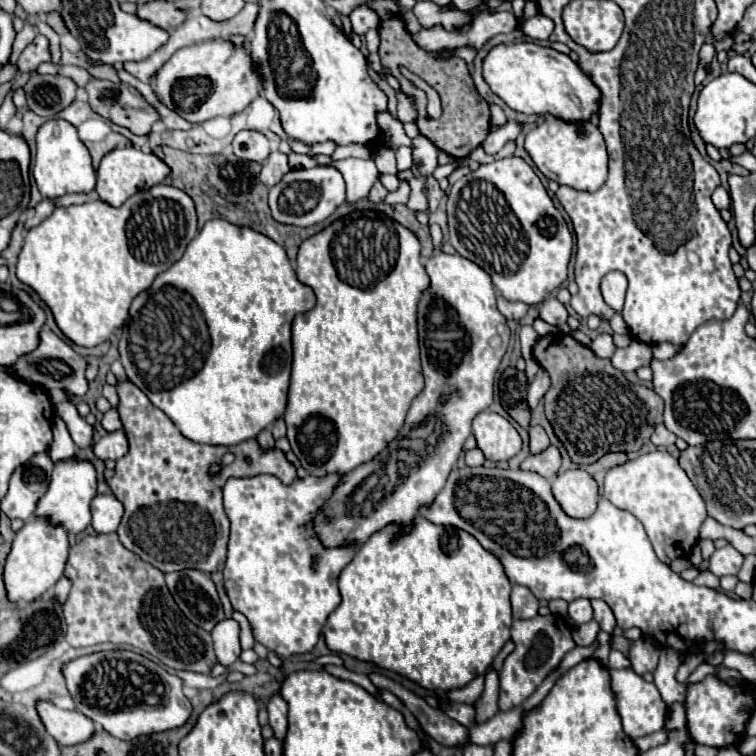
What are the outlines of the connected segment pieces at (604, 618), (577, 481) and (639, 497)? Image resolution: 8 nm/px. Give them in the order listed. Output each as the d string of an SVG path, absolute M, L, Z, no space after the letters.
M593 599L591 601L593 605L593 611L595 611L595 621L599 623L599 627L607 633L613 633L613 629L617 627L615 625L615 615L611 611L611 607L605 603L605 601L599 601L599 599Z
M581 467L563 471L551 481L553 495L557 503L569 517L585 519L591 517L597 509L599 489L595 479Z
M667 451L645 453L633 461L611 467L605 475L603 495L615 507L633 513L643 523L657 557L667 565L691 553L699 527L707 519L703 497L679 467L677 459Z

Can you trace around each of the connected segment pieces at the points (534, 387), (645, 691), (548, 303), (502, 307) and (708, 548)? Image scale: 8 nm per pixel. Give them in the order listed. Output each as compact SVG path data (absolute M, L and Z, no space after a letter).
M539 367L537 375L533 377L533 381L529 383L528 393L527 393L527 403L531 411L533 411L540 400L543 398L543 395L547 393L547 389L551 387L551 379L547 377L547 371L543 367Z
M609 669L611 671L611 687L617 695L617 711L623 719L623 729L631 739L639 739L645 735L651 735L659 729L663 729L665 725L665 717L667 717L667 707L657 691L657 687L653 683L647 683L643 677L639 677L637 673L633 673L631 669Z
M547 297L539 305L539 317L549 325L561 325L567 321L567 309L557 297Z
M497 295L497 307L509 321L519 321L527 313L527 303L521 301L507 301L505 297Z
M701 541L701 563L699 563L699 567L695 567L697 571L709 569L709 557L713 555L713 551L715 551L715 547L711 541Z

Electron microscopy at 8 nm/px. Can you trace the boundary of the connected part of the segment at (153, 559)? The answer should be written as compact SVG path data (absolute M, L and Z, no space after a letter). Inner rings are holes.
M129 379L119 381L115 389L119 393L117 409L129 439L129 451L117 461L115 475L109 479L113 495L125 505L125 515L117 529L121 543L163 573L181 569L221 571L229 541L229 519L221 497L225 481L229 477L269 473L277 475L283 483L291 483L297 477L295 465L287 461L281 449L259 449L257 439L229 447L193 443ZM227 451L235 455L235 461L221 465L221 457ZM213 465L221 465L217 475L209 473Z

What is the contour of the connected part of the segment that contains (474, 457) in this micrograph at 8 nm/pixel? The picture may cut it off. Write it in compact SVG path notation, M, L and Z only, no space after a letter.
M479 447L465 453L465 463L469 467L479 467L479 465L483 465L483 461L485 461L485 457L483 457L483 451Z

